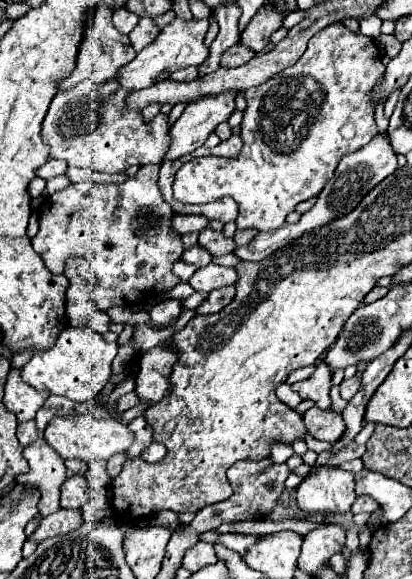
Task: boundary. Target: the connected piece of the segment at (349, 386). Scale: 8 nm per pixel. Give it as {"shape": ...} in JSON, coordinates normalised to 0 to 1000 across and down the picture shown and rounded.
{"shape":[[[871,627],[867,637],[871,637],[867,651],[857,651],[857,655],[828,661],[828,686],[833,686],[837,693],[847,693],[847,689],[867,679],[867,672],[871,672],[871,665],[876,665],[876,644],[881,644],[881,637],[886,637],[886,627]]]}

